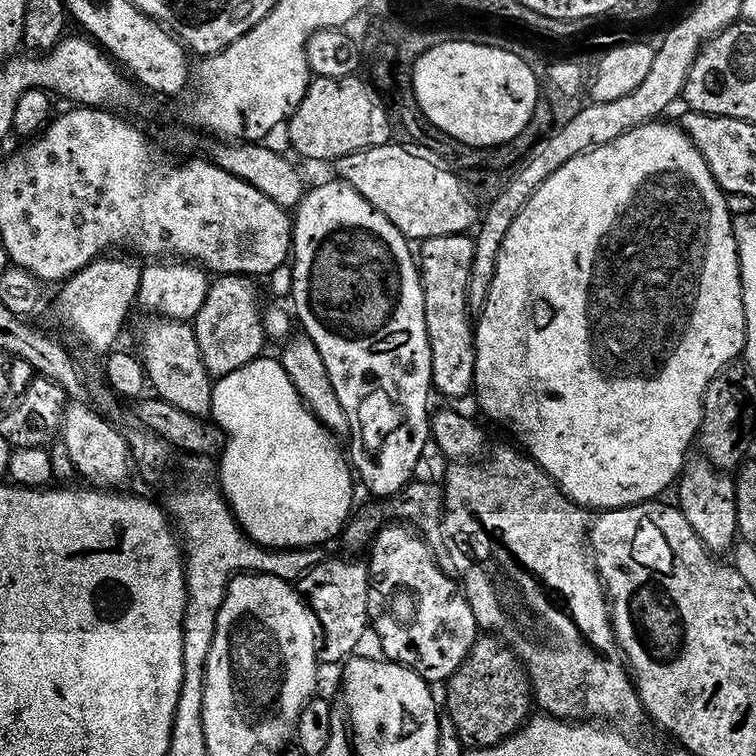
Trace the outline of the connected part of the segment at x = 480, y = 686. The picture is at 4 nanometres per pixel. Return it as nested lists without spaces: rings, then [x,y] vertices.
[[[480,632],[472,646],[469,656],[464,662],[461,673],[458,673],[447,683],[448,710],[451,718],[458,722],[466,720],[466,730],[459,732],[457,739],[463,747],[470,747],[471,751],[478,749],[496,748],[498,745],[512,739],[523,731],[524,725],[529,723],[534,708],[534,689],[530,658],[526,655],[508,654],[509,637],[503,637],[498,633]]]

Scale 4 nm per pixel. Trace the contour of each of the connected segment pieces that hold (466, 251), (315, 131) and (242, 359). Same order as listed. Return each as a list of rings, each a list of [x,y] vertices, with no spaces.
[[[468,234],[430,238],[418,248],[418,283],[424,288],[424,321],[433,348],[434,373],[457,373],[473,385],[476,382],[476,358],[472,355],[472,345],[476,343],[476,335],[468,316],[468,294],[475,257],[476,240]]]
[[[351,74],[341,80],[317,79],[312,84],[305,100],[286,124],[288,140],[298,155],[308,160],[338,162],[365,148],[389,143],[390,116],[384,113],[384,104],[379,96],[381,93],[357,76]]]
[[[224,274],[217,280],[211,285],[209,296],[201,312],[196,316],[194,327],[204,364],[213,377],[219,378],[228,376],[239,368],[245,368],[252,360],[261,359],[263,352],[260,351],[264,348],[264,342],[266,343],[266,335],[262,319],[262,305],[260,306],[256,301],[256,288],[252,285],[255,283],[244,274]]]

